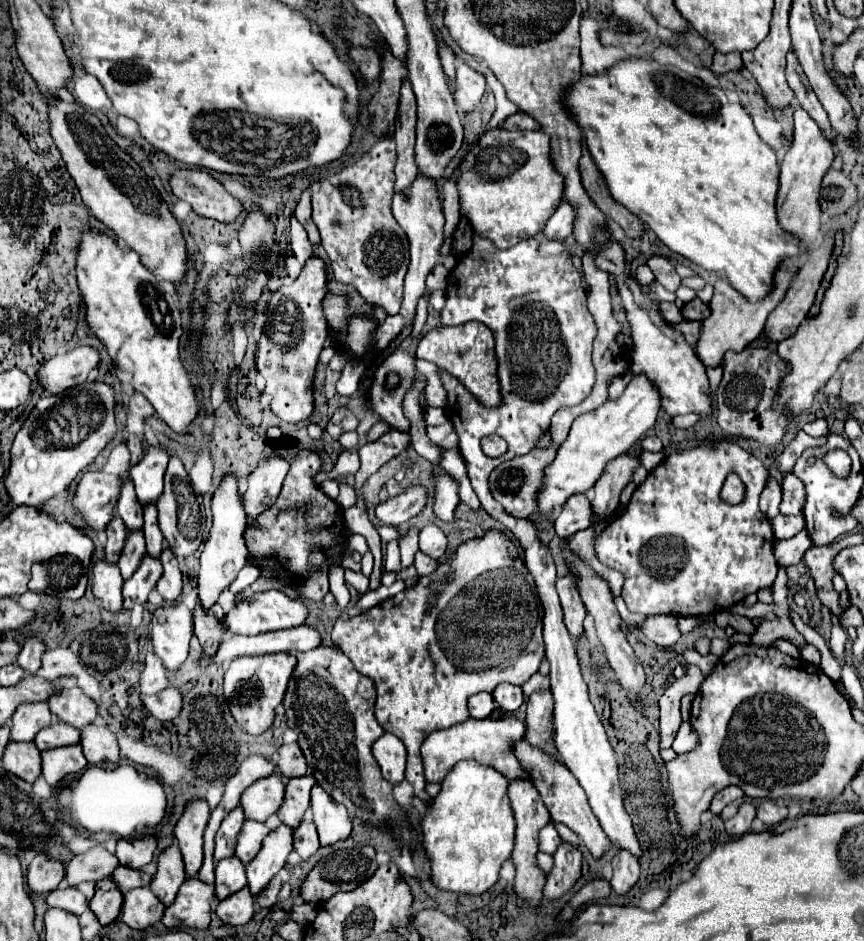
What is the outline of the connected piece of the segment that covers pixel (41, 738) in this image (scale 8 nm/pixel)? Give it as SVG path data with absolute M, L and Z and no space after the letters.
M61 720L49 724L49 728L43 728L35 736L35 744L39 750L49 750L57 746L71 746L79 742L77 728L69 728L69 724L61 724Z

